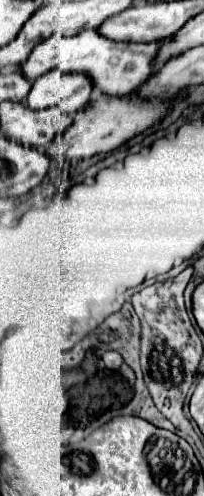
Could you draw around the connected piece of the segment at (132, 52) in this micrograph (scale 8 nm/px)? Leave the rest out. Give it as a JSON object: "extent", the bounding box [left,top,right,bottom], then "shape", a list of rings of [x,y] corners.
{"extent":[23,31,165,95],"shape":[[[81,31],[75,37],[49,37],[47,41],[39,43],[27,61],[23,61],[23,75],[29,81],[35,81],[37,77],[45,75],[51,69],[61,69],[65,73],[69,71],[81,71],[89,73],[93,77],[93,83],[99,91],[105,91],[109,95],[127,95],[135,93],[157,69],[157,53],[165,41],[151,41],[151,43],[129,43],[129,41],[111,41],[109,37],[101,35],[99,31]]]}

